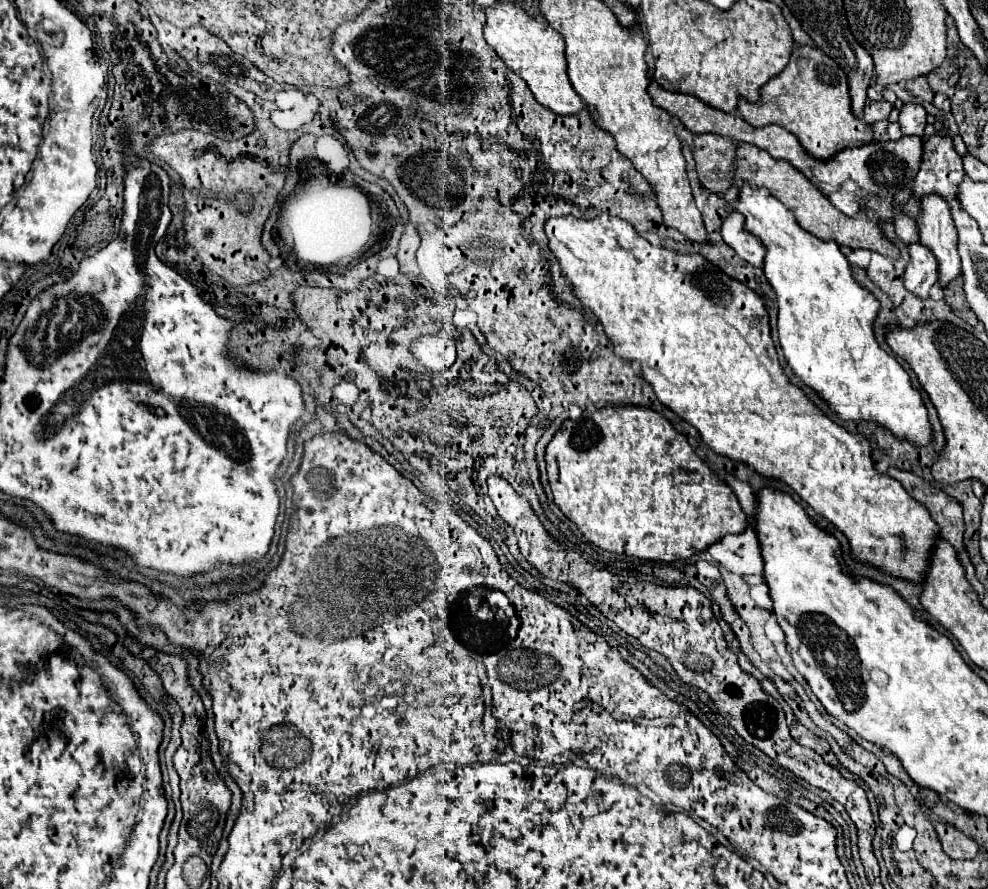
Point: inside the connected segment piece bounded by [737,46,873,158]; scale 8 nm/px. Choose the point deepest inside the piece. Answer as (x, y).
(810, 98)

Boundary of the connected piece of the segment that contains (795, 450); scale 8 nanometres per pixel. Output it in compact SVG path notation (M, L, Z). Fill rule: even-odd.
M601 214L593 220L579 220L575 216L561 216L561 218L549 218L545 222L545 234L549 238L549 250L553 252L553 256L557 258L559 266L561 266L561 276L567 280L573 296L585 306L589 308L597 320L603 324L605 328L605 334L607 338L611 340L613 344L613 350L619 358L627 360L627 362L637 362L639 368L641 368L641 378L647 380L647 384L651 384L657 400L667 406L671 412L675 412L679 418L683 418L685 422L689 422L691 426L695 426L703 438L703 442L715 450L717 454L723 454L723 456L729 456L733 460L739 460L751 468L755 468L761 476L767 476L767 478L779 478L783 480L787 486L791 486L817 514L825 516L829 522L833 522L847 538L849 538L849 544L853 548L853 556L857 560L863 560L863 562L871 562L879 568L883 568L885 572L893 574L893 576L901 576L901 578L907 578L907 580L913 580L913 582L919 582L921 580L921 574L925 572L925 564L929 562L929 552L933 548L933 542L939 538L939 528L937 524L931 520L929 512L919 504L915 502L907 492L905 488L889 478L887 474L879 474L875 470L875 464L871 460L871 448L869 448L869 440L863 436L863 434L849 434L847 430L843 430L839 424L831 422L823 412L819 412L811 402L809 398L797 388L793 386L785 372L781 370L779 366L779 360L777 360L777 352L775 352L775 344L773 344L773 338L771 338L771 328L769 328L769 314L765 310L765 304L763 300L751 290L747 288L745 284L741 284L739 280L733 280L731 276L727 276L725 272L721 272L721 268L713 266L709 260L705 260L701 254L679 254L675 250L667 250L667 248L657 248L657 246L651 246L645 238L641 238L635 228L621 220L621 218L615 218L615 216L609 216L609 214ZM753 316L761 316L761 324L759 326L751 326L751 318Z

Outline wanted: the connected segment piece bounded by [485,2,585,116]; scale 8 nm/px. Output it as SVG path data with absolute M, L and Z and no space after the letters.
M501 2L499 6L485 8L487 24L485 24L485 40L497 52L497 56L517 74L521 76L529 90L533 92L535 100L555 112L557 116L573 116L585 108L585 102L573 90L567 78L567 64L565 64L565 44L563 36L551 28L547 22L537 22L531 18L521 6L513 2Z

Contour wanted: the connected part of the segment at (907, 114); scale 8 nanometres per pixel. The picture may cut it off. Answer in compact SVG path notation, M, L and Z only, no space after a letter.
M905 104L899 114L899 124L901 124L903 134L923 136L923 130L927 124L925 108L921 104Z

